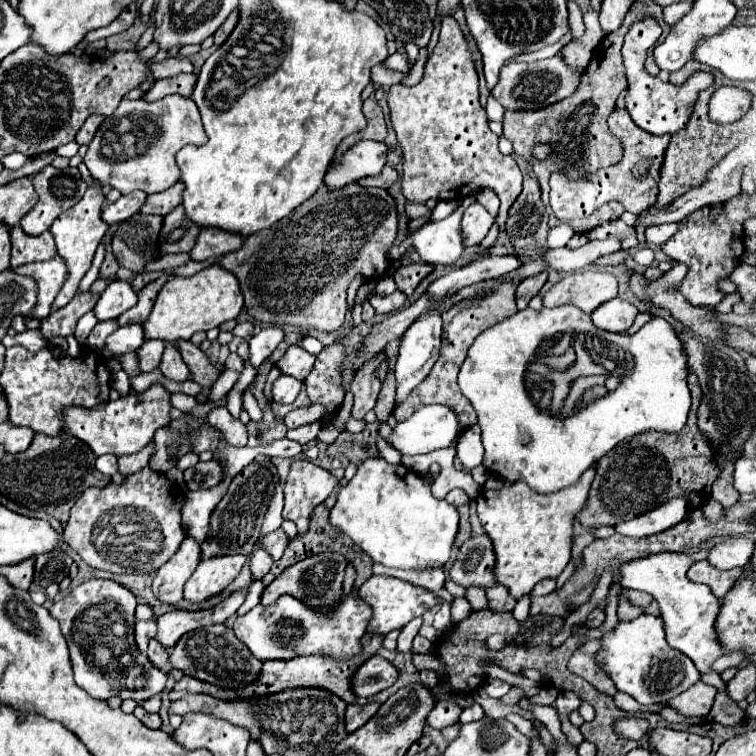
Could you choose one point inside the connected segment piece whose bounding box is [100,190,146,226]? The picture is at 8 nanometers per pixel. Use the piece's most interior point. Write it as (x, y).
(126, 206)

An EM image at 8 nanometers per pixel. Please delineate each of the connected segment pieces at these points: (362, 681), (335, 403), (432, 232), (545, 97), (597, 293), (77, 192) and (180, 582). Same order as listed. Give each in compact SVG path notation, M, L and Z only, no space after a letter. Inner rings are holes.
M372 656L352 674L352 692L358 698L370 698L390 688L398 680L398 676L400 672L392 662L380 656Z
M326 346L314 362L312 372L306 376L304 384L312 404L322 404L330 414L336 414L344 400L344 390L340 386L340 362L344 360L344 346Z
M476 194L464 198L458 210L455 210L444 220L428 220L422 228L418 228L410 236L412 248L420 254L426 264L454 264L462 254L461 219L464 210L475 202Z
M562 56L550 58L550 60L536 60L530 64L516 64L510 62L500 72L498 84L494 86L492 94L494 98L510 110L536 110L550 106L558 100L564 100L578 88L578 76L564 64Z
M584 268L564 276L556 282L542 298L546 308L572 304L592 314L602 302L616 298L618 294L618 280L610 272L600 272L594 268Z
M46 166L42 172L30 176L40 200L28 212L20 226L30 236L40 236L44 230L52 226L58 214L70 210L86 192L86 184L80 178L78 168L64 168L56 170L54 166Z
M188 536L174 554L174 558L170 558L156 572L156 578L152 582L154 596L164 604L176 604L178 600L182 600L184 584L196 570L198 562L200 562L200 546Z

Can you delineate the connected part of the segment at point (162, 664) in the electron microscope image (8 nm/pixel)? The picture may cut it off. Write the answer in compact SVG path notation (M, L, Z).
M150 638L150 642L148 642L146 656L148 656L148 660L150 660L156 668L160 668L160 670L166 673L170 673L172 670L172 666L168 664L168 652L164 652L164 650L154 642L154 638Z

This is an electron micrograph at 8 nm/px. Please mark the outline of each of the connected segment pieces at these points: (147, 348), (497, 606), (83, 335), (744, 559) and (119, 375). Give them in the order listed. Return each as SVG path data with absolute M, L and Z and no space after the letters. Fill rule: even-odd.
M148 340L144 346L138 348L138 358L140 358L140 370L142 372L152 372L160 366L160 358L164 354L166 342L162 340Z
M504 586L486 588L486 598L488 598L488 610L512 612L516 606L516 600L508 594L508 590L504 590Z
M92 312L84 314L84 316L78 320L78 324L76 324L76 332L74 332L74 336L76 336L78 340L86 340L88 334L92 332L92 328L96 326L96 322L98 322L98 320L92 316Z
M728 538L716 546L710 548L708 552L708 562L716 570L732 570L732 568L742 568L748 564L750 556L754 550L754 540L750 538Z
M120 370L111 378L111 387L117 390L122 397L127 396L130 393L131 385L129 382L129 377L124 370Z

